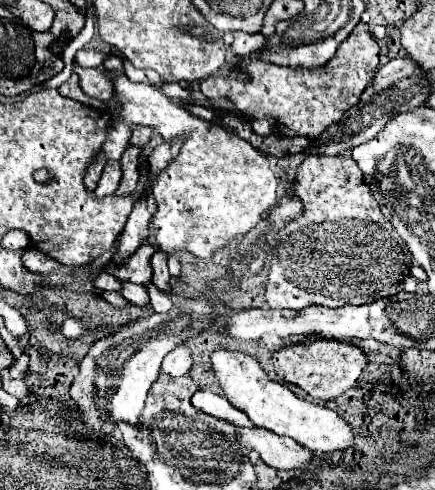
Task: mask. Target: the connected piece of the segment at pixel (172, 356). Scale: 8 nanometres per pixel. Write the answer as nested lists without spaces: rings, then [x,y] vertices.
[[[180,344],[180,346],[176,346],[176,348],[164,358],[160,372],[162,372],[162,374],[168,374],[170,378],[180,378],[180,376],[186,376],[190,368],[192,368],[190,350],[188,350],[184,344]]]

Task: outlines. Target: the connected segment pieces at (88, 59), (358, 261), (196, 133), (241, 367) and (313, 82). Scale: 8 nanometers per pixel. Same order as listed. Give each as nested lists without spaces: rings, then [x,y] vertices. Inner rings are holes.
[[[82,48],[76,52],[76,64],[84,66],[84,68],[94,68],[94,66],[102,66],[102,62],[106,60],[106,54],[98,52],[98,50],[88,50]]]
[[[308,154],[296,170],[296,198],[302,202],[302,214],[276,234],[272,256],[300,256],[300,264],[270,264],[264,292],[268,308],[302,310],[316,304],[340,308],[394,296],[402,290],[414,266],[412,254],[396,230],[392,234],[370,230],[370,222],[388,220],[348,154]]]
[[[106,74],[122,102],[122,110],[114,112],[116,146],[104,146],[108,160],[112,152],[124,152],[134,124],[156,128],[164,142],[182,140],[178,158],[152,184],[158,206],[152,216],[152,230],[158,248],[166,254],[186,250],[204,262],[212,260],[236,236],[248,234],[274,206],[278,178],[270,168],[270,158],[224,126],[190,114],[178,100],[164,96],[150,84],[134,84],[124,74]]]
[[[218,348],[212,354],[212,368],[222,390],[226,392],[228,402],[238,410],[246,412],[256,426],[266,428],[278,436],[294,438],[298,444],[306,446],[316,454],[344,452],[346,448],[352,446],[354,432],[350,424],[344,422],[344,418],[340,418],[336,412],[324,406],[300,400],[296,394],[292,394],[292,390],[286,384],[270,380],[268,374],[258,364],[258,360],[254,360],[250,354]]]
[[[360,22],[338,46],[334,58],[316,70],[276,66],[246,58],[238,62],[238,70],[230,70],[228,76],[210,76],[200,80],[200,90],[206,98],[228,98],[236,110],[250,120],[266,118],[272,122],[272,130],[282,136],[316,138],[360,100],[360,94],[370,84],[378,68],[378,52],[380,48],[372,38],[368,24]],[[238,72],[244,72],[248,80],[240,80]]]

